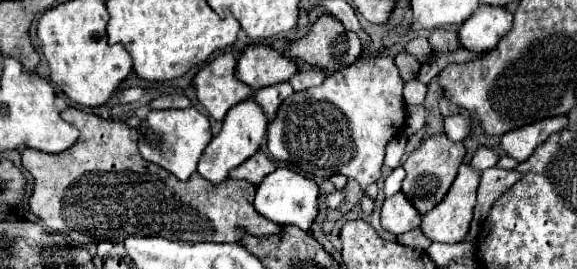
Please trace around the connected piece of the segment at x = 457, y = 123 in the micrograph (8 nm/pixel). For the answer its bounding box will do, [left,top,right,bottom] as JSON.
[441,116,472,142]

